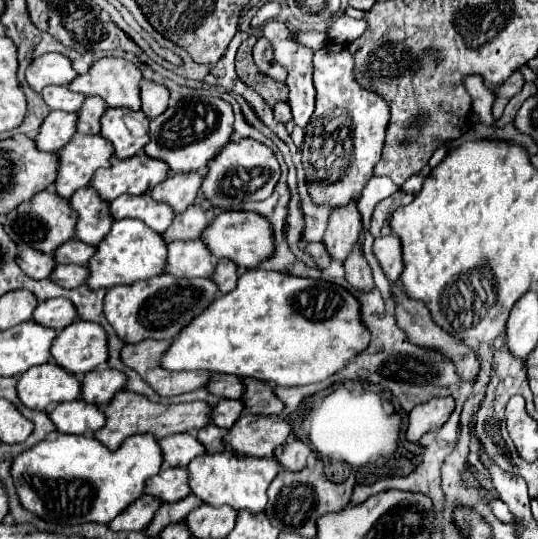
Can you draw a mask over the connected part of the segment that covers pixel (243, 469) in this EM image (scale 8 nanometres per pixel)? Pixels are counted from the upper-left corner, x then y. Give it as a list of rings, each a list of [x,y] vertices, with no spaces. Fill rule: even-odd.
[[[229,451],[215,455],[199,455],[187,465],[189,487],[195,497],[211,507],[229,505],[233,509],[249,509],[251,513],[261,513],[267,505],[267,487],[277,477],[279,465],[275,459],[259,457],[237,457]]]

